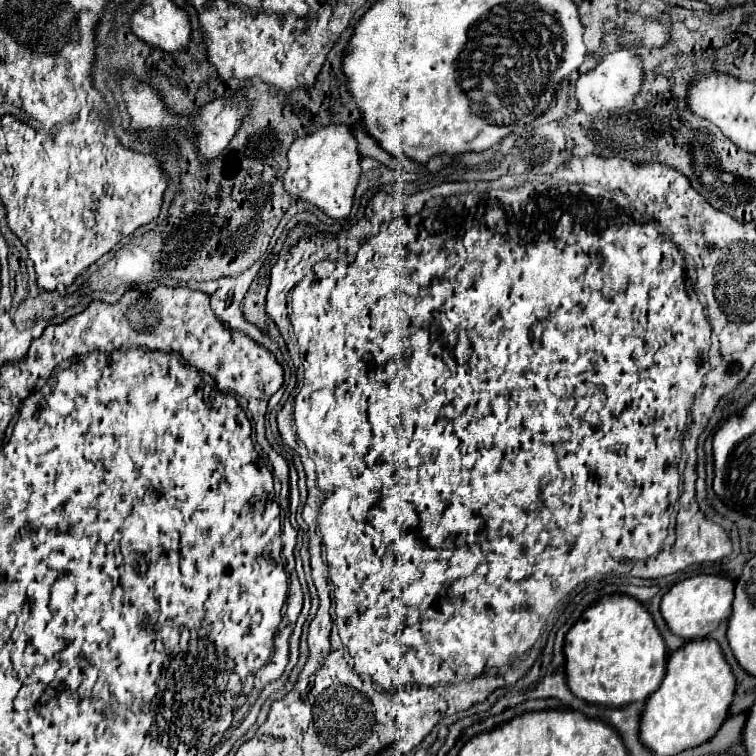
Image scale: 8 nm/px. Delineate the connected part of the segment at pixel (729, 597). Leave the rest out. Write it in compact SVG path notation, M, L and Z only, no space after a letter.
M696 575L682 583L676 583L662 597L660 611L670 631L690 641L690 639L708 637L722 621L726 621L732 613L732 601L734 601L734 581L732 579L718 577L718 575Z

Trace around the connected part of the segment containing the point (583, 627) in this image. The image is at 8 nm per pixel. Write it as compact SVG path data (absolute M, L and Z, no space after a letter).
M608 595L598 603L590 605L578 623L566 633L564 641L564 657L566 657L566 681L570 691L588 703L606 705L606 707L622 707L636 701L646 701L664 679L668 647L658 631L648 609L630 595Z

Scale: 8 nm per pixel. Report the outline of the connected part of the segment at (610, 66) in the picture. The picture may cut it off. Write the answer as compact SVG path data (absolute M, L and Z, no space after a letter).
M622 49L606 55L592 71L580 75L580 79L576 81L574 97L580 111L584 111L586 115L596 115L600 111L616 111L634 103L634 99L642 89L644 77L646 77L646 71L644 71L642 57Z

